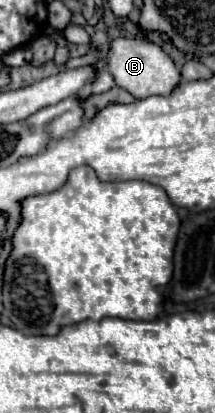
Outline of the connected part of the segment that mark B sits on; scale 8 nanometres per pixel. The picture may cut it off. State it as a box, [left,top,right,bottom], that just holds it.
[107,40,181,100]

